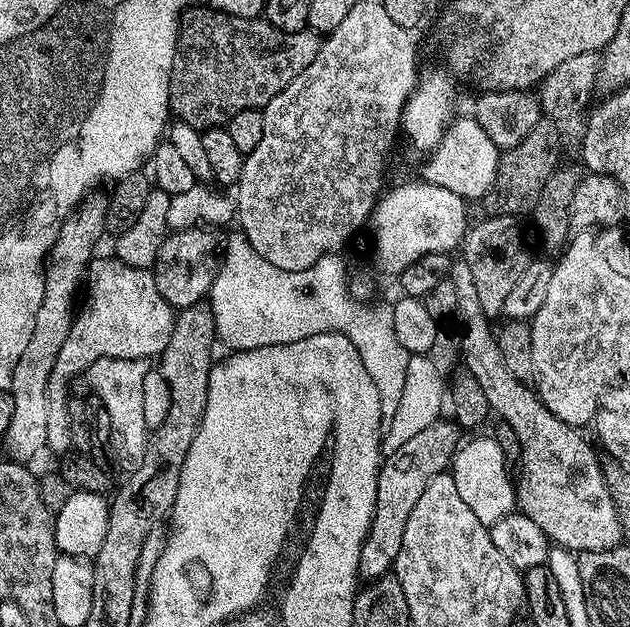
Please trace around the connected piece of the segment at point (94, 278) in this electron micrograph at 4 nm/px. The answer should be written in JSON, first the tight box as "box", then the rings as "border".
{"box":[47,257,175,451],"border":[[[95,257],[88,264],[88,286],[84,291],[84,302],[75,314],[74,324],[56,357],[56,365],[52,365],[52,373],[48,377],[48,437],[47,448],[54,451],[71,450],[70,426],[68,425],[68,392],[70,382],[79,378],[83,373],[89,372],[91,365],[104,357],[117,359],[148,359],[153,360],[161,356],[162,350],[168,345],[170,334],[174,328],[175,308],[160,297],[160,289],[156,289],[153,270],[145,267],[124,265],[116,257],[101,259]]]}

